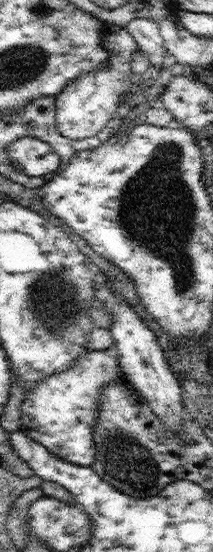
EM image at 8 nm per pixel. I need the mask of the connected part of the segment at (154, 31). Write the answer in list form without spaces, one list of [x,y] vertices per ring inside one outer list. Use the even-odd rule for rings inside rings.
[[[137,18],[137,20],[131,20],[126,27],[137,41],[138,50],[147,56],[150,66],[161,68],[167,55],[167,49],[163,44],[158,23],[147,20],[147,18]]]

